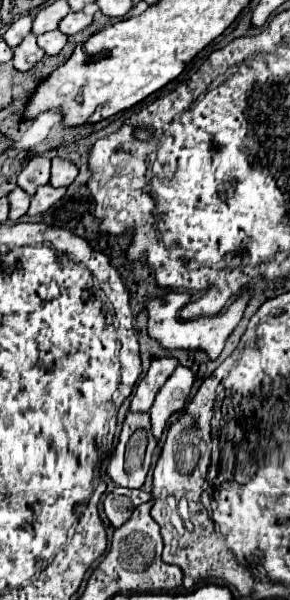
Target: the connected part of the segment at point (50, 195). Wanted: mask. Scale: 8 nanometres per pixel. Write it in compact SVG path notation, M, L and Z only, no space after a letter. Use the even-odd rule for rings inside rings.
M41 185L37 189L37 193L31 197L31 207L29 207L29 215L39 215L43 211L47 211L55 201L59 201L65 195L65 187L55 189L53 185Z

